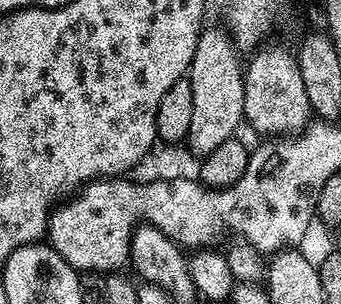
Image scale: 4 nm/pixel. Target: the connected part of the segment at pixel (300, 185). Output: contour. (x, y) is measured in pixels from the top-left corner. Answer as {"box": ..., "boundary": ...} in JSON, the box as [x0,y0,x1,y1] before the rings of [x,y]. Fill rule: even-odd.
{"box":[49,136,323,274],"boundary":[[[311,136],[311,144],[303,144],[303,156],[299,156],[295,164],[287,164],[283,172],[275,172],[275,168],[271,168],[271,172],[262,172],[267,180],[255,180],[251,188],[237,188],[235,185],[208,187],[195,178],[158,180],[152,184],[139,184],[128,178],[93,180],[52,211],[49,243],[65,259],[71,256],[72,268],[79,264],[79,260],[83,260],[83,266],[79,270],[83,274],[88,273],[87,260],[111,260],[111,264],[107,264],[107,274],[118,273],[123,267],[126,269],[131,258],[131,236],[141,222],[160,228],[167,236],[173,237],[176,244],[187,250],[210,249],[218,245],[218,240],[226,234],[227,228],[234,226],[235,220],[239,220],[238,235],[253,245],[260,254],[276,254],[284,249],[294,249],[306,238],[307,231],[311,228],[311,219],[314,221],[317,216],[316,207],[303,204],[303,192],[307,192],[307,188],[315,188],[315,180],[311,180],[311,176],[315,176],[315,172],[323,172],[323,164],[311,164],[311,156],[315,156],[315,152],[323,152],[323,144],[319,144],[319,140]],[[267,188],[271,188],[271,196],[263,196]],[[287,192],[295,192],[295,200],[299,200],[299,204],[283,204],[283,200],[287,200]]]}

